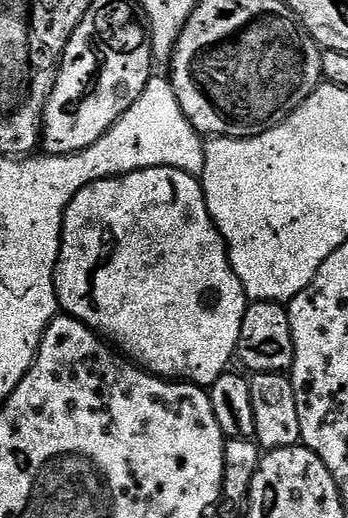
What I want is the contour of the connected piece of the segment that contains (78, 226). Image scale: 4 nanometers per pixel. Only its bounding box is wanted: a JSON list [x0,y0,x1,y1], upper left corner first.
[56,167,250,389]

